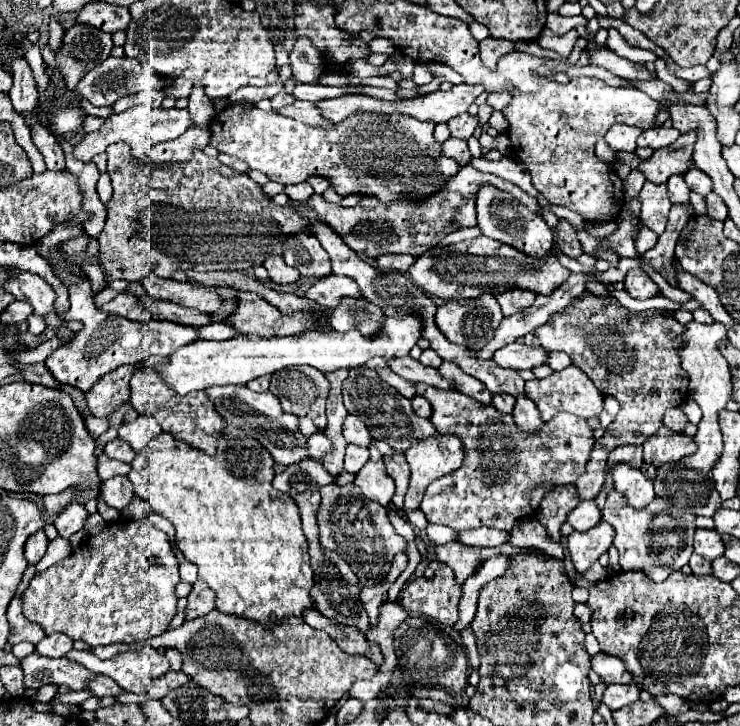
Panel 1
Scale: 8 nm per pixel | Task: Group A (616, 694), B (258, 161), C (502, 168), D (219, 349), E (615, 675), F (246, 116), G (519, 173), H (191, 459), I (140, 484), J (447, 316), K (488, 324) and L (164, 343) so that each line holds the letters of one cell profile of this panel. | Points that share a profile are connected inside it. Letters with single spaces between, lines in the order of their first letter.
A
B F
C G
D
E
H I
J K
L

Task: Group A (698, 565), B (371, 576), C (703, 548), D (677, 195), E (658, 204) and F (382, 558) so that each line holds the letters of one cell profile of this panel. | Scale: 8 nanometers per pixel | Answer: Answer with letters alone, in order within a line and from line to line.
A
B F
C
D
E

